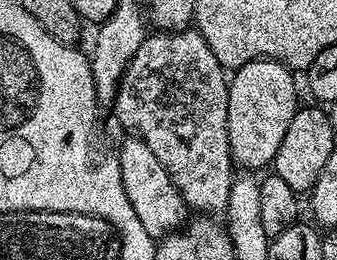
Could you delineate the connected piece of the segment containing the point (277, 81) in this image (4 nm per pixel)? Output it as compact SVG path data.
M269 59L244 63L244 67L233 70L228 81L228 143L230 158L239 170L265 170L280 151L284 131L300 108L294 77L287 65Z

